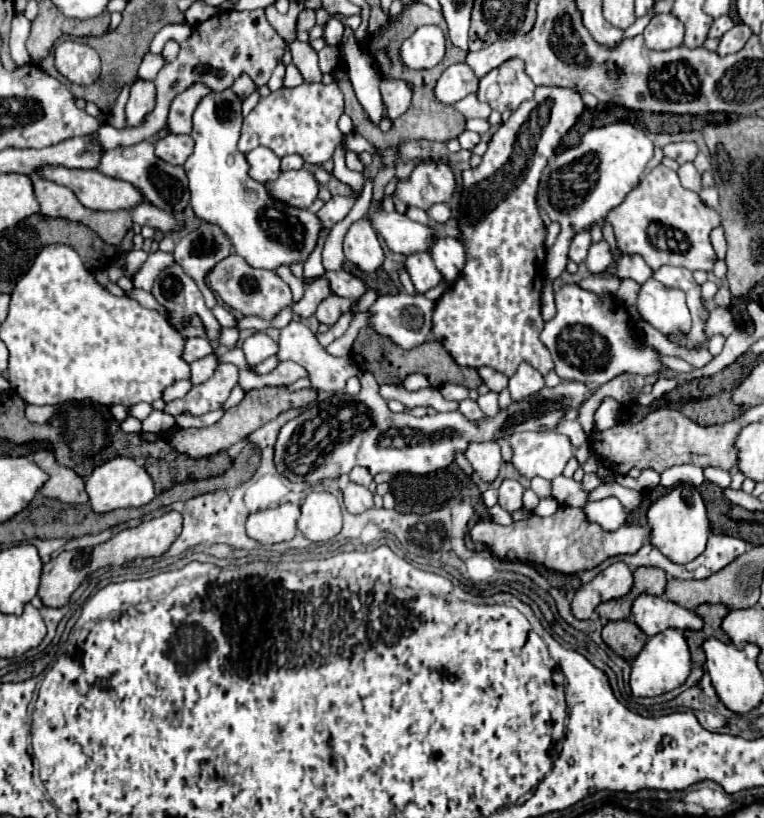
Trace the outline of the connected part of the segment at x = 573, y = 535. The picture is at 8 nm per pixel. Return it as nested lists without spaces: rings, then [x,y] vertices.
[[[559,506],[559,510],[549,518],[531,516],[527,520],[513,522],[509,526],[495,524],[491,520],[477,522],[471,528],[473,542],[485,544],[493,556],[499,560],[519,560],[519,562],[537,562],[555,572],[577,574],[585,570],[593,570],[601,562],[619,554],[635,554],[645,538],[647,528],[639,524],[623,524],[615,532],[603,532],[599,524],[591,524],[591,520],[583,520],[583,508]]]

